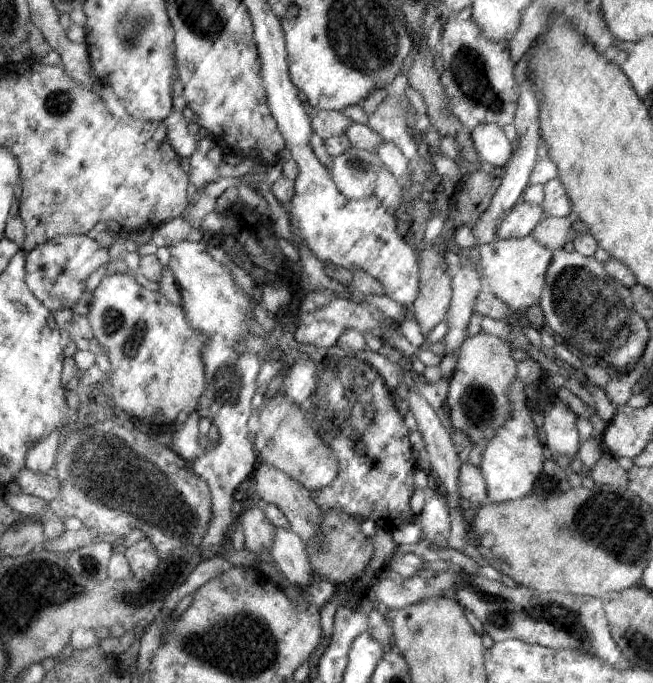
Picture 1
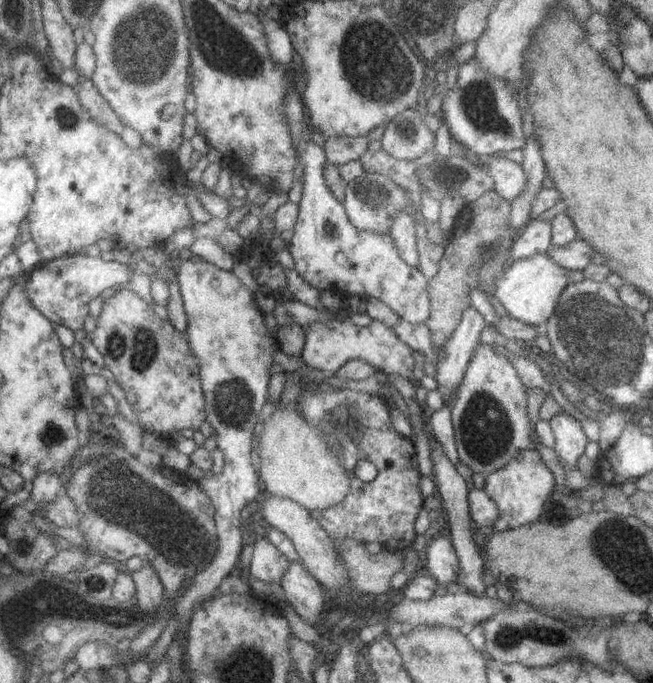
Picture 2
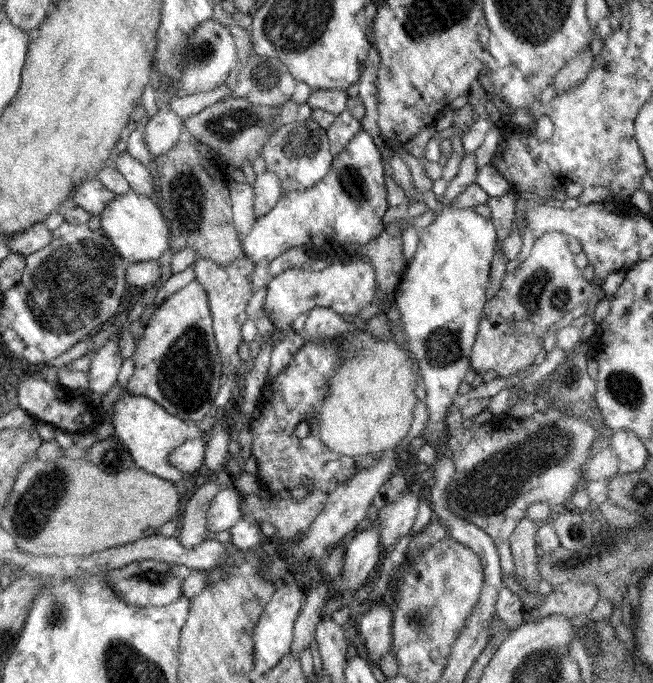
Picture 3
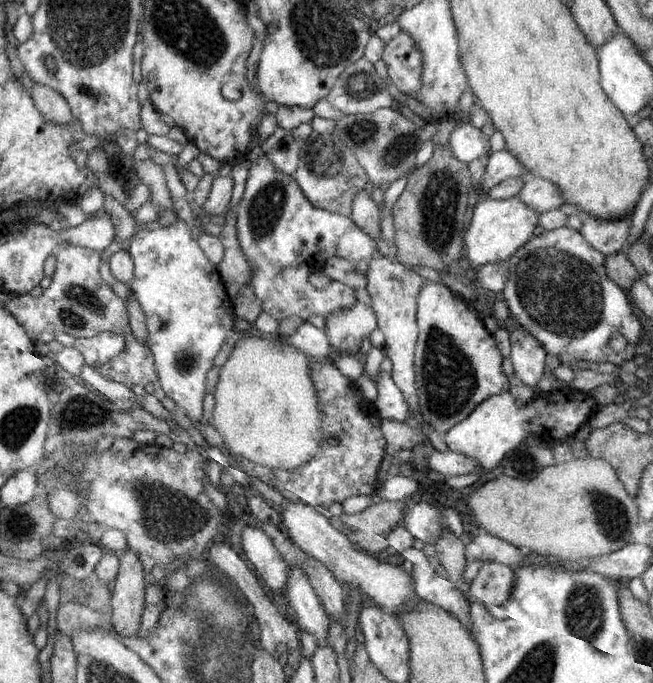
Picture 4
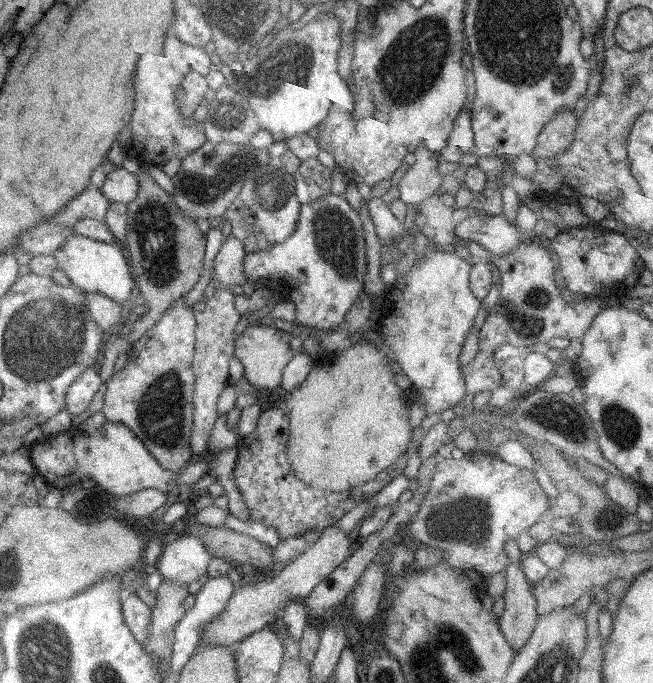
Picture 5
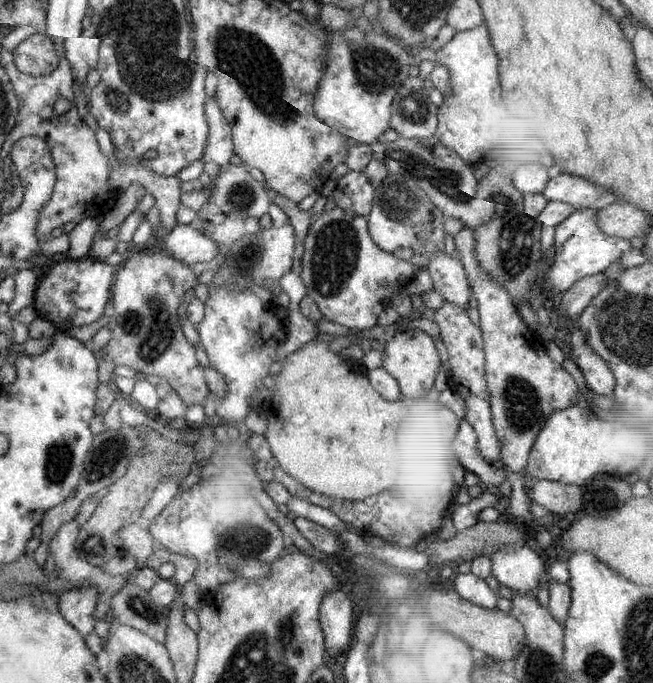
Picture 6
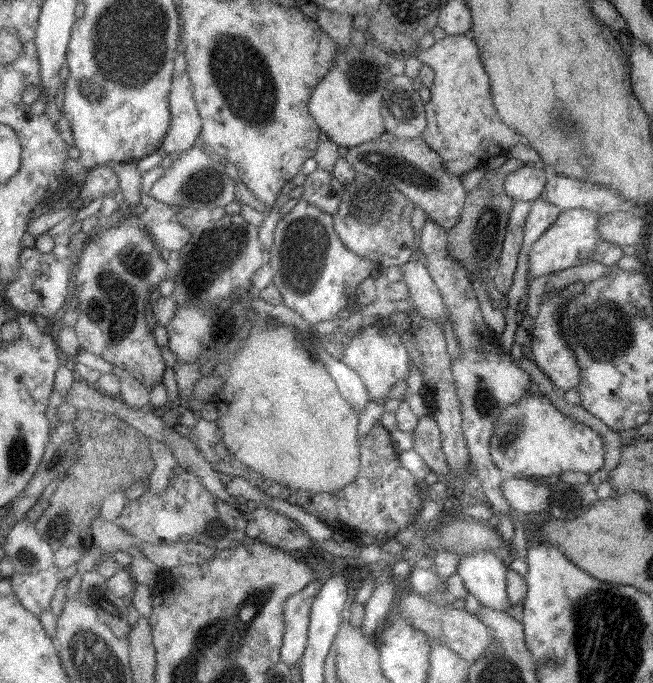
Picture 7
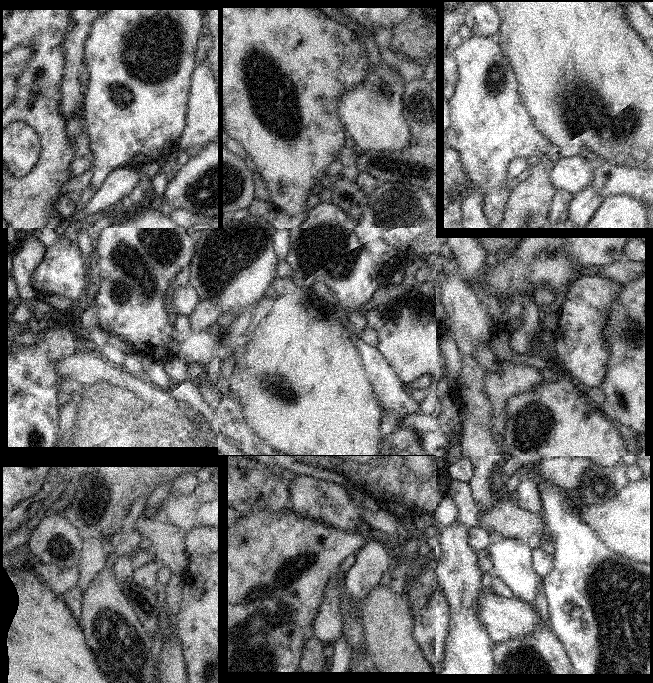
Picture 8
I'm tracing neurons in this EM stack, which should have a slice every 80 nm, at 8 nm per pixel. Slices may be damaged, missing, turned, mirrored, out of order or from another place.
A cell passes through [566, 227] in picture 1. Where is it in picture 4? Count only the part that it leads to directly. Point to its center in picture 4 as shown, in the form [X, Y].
[541, 196]

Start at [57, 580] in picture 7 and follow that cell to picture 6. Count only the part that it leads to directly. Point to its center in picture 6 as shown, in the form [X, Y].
[78, 607]

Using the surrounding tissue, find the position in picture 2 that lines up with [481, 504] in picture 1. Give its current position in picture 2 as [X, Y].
[485, 530]

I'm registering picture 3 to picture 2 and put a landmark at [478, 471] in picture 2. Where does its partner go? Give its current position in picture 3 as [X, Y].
[195, 416]

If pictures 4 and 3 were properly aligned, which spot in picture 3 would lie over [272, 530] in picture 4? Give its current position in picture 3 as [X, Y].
[381, 507]

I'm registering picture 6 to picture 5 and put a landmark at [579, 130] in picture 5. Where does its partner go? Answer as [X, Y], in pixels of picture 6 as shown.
[104, 151]

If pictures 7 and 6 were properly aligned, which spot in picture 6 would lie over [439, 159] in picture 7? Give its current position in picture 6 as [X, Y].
[451, 155]

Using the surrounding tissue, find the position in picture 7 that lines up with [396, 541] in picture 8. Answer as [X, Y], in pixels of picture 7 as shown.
[361, 568]

